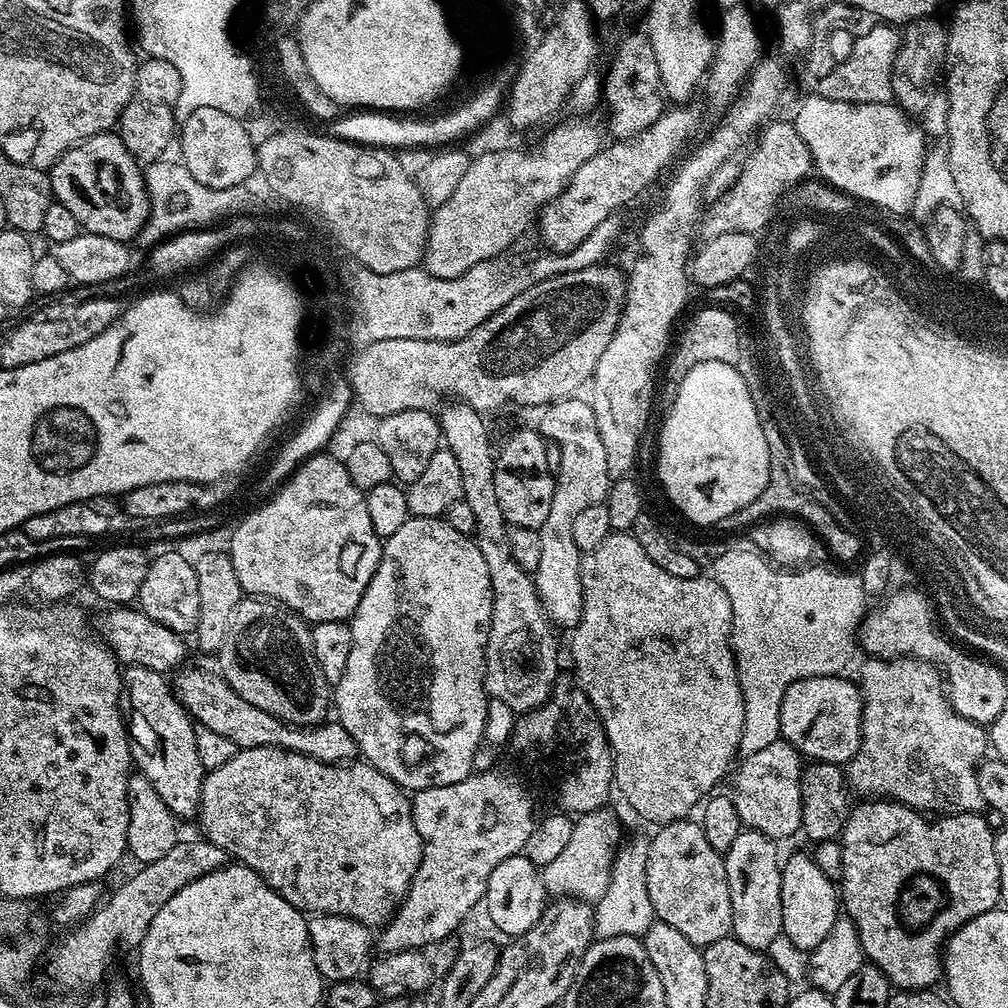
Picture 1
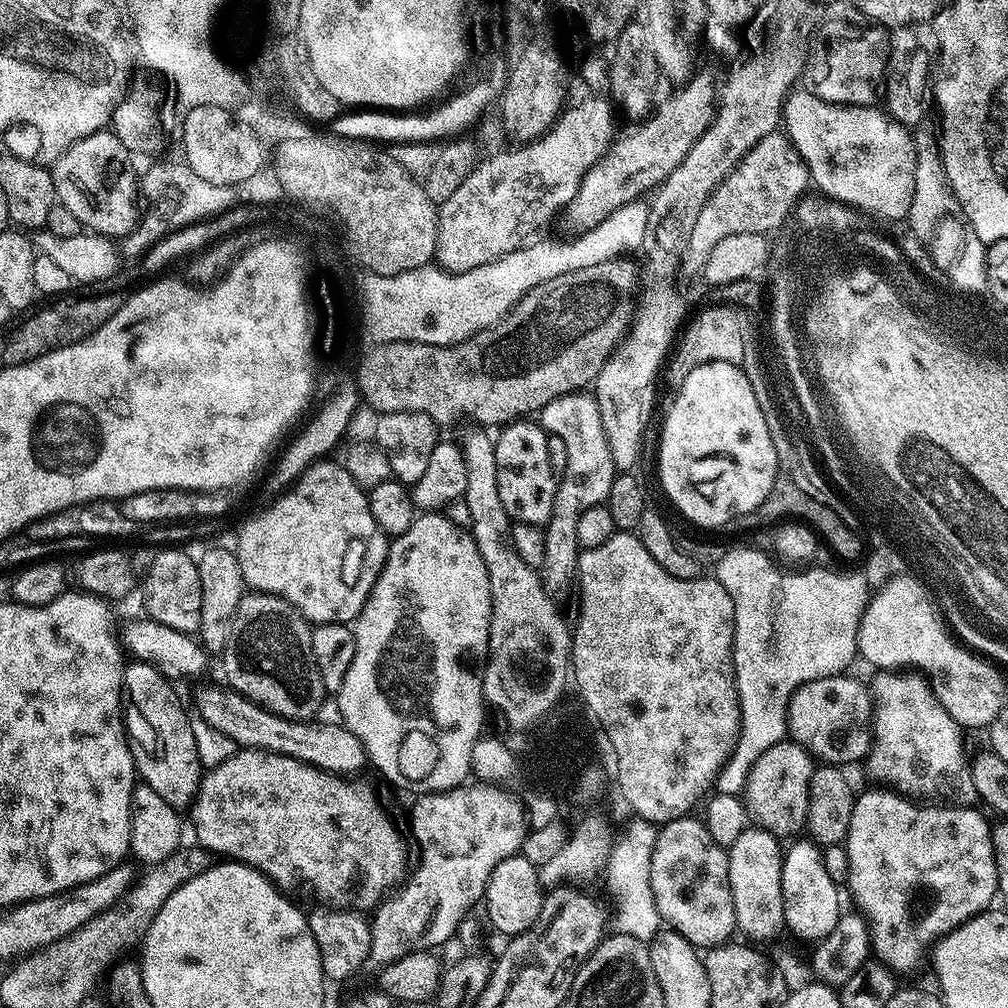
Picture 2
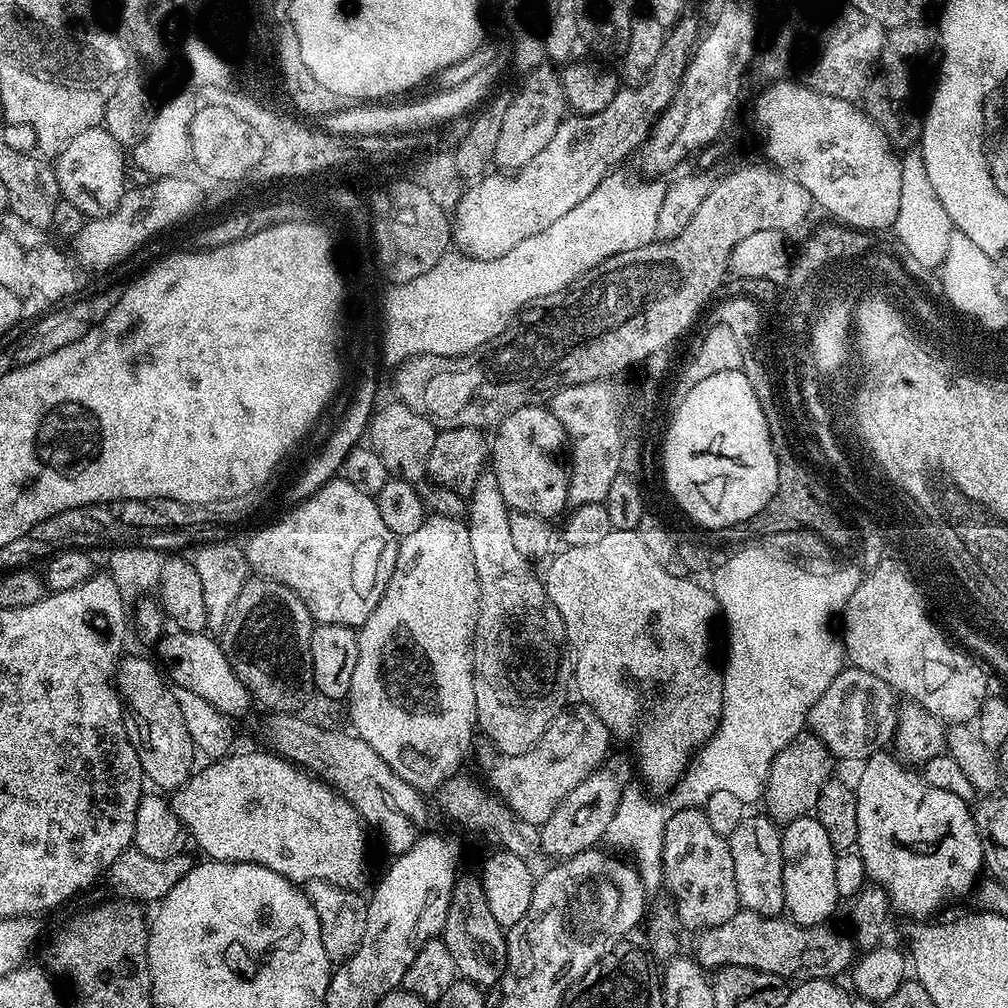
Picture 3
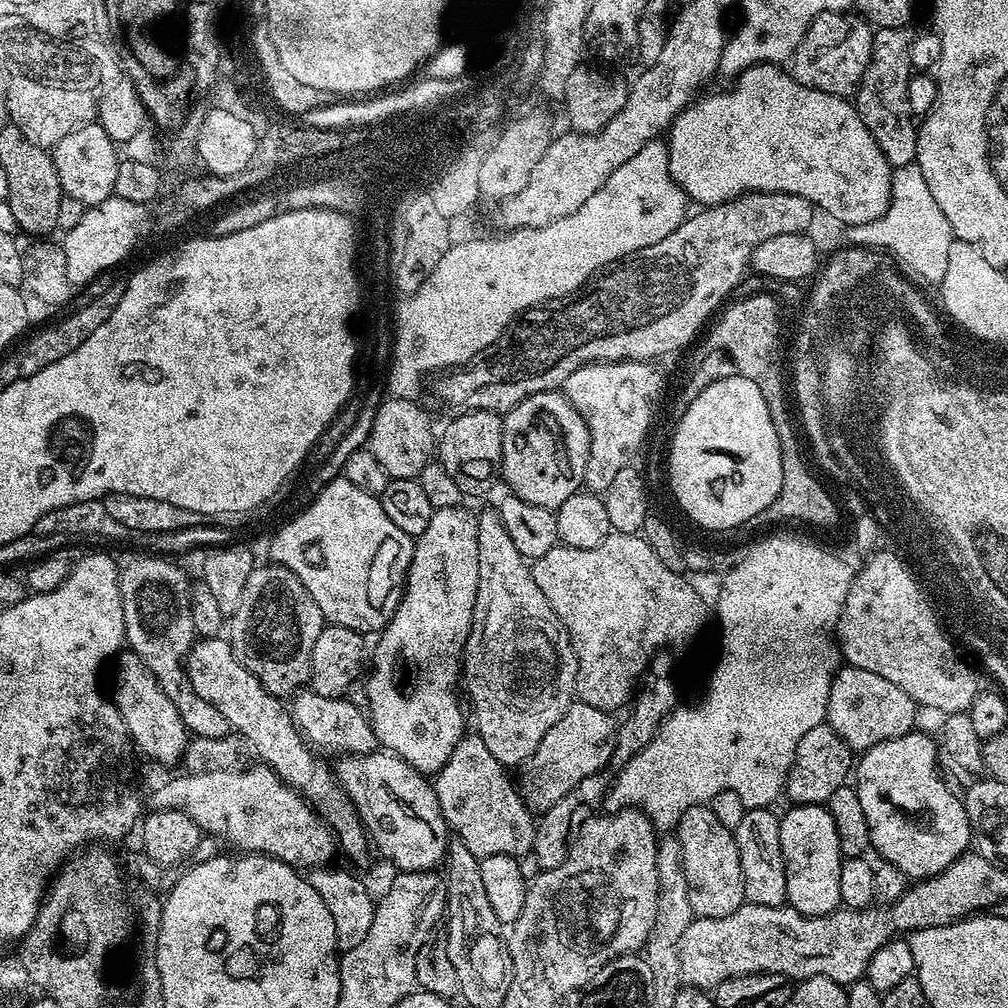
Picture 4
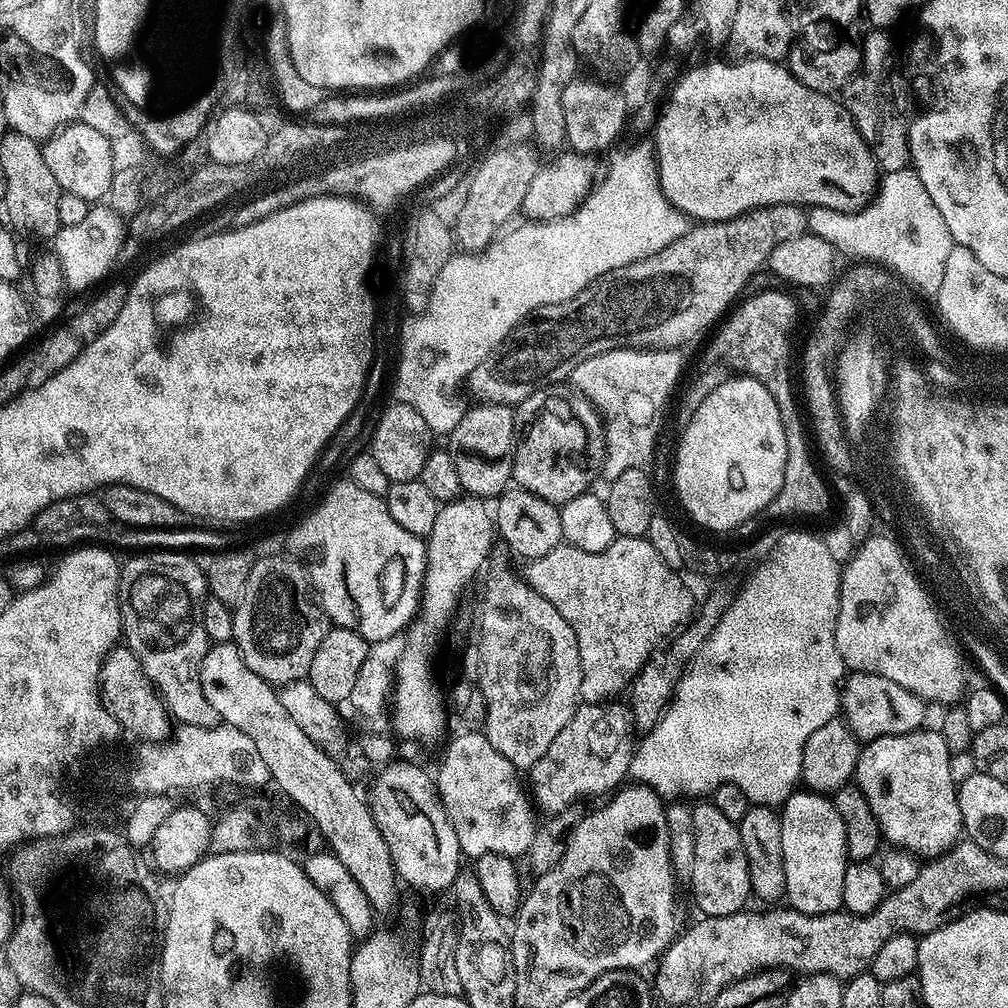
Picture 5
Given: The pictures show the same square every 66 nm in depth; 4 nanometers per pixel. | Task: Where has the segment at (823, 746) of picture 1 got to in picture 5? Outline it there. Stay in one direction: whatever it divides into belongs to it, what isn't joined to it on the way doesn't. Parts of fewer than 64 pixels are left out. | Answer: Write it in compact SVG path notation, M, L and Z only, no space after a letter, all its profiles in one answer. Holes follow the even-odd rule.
M852 672L845 675L840 689L840 712L842 719L856 739L861 742L877 740L883 736L918 732L924 724L925 701L910 690L882 678L877 673Z

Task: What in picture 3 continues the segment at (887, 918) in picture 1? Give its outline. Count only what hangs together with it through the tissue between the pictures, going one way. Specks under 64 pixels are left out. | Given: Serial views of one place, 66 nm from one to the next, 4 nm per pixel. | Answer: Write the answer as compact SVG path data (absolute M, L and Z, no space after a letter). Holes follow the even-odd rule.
M877 750L863 761L862 767L864 769L860 772L860 777L854 783L854 791L856 794L856 805L858 806L858 838L856 839L855 851L859 852L862 862L866 866L866 874L869 881L873 885L884 889L890 901L890 908L893 913L901 912L904 916L913 916L911 919L916 922L924 922L932 916L952 895L964 896L975 889L978 881L982 876L982 869L984 868L984 851L982 850L982 842L980 835L976 829L976 818L973 809L968 808L968 804L956 792L951 792L948 788L935 788L932 784L927 784L920 776L915 776L891 751Z

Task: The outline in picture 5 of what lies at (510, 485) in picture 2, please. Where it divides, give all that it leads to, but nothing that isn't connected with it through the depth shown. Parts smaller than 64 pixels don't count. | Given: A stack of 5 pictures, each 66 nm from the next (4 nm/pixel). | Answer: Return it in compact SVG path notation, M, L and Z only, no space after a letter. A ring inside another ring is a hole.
M549 386L537 388L534 394L515 405L514 415L516 442L512 450L512 480L519 487L538 494L538 498L546 498L546 502L557 506L589 491L588 480L598 476L604 455L604 421L598 409L571 386Z

